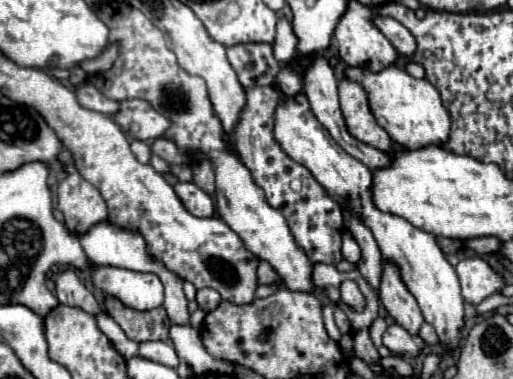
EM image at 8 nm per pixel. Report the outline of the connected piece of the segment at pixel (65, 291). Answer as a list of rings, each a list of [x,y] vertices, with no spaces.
[[[65,269],[65,271],[55,273],[53,281],[55,281],[55,293],[57,293],[59,303],[83,307],[85,311],[91,311],[93,315],[103,311],[103,307],[99,305],[95,295],[79,281],[79,277],[75,275],[73,269]]]

